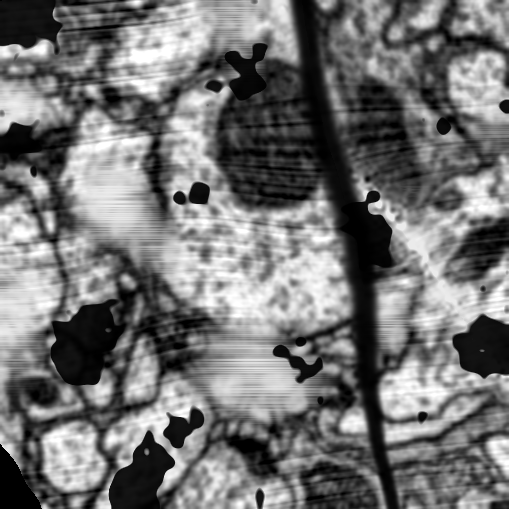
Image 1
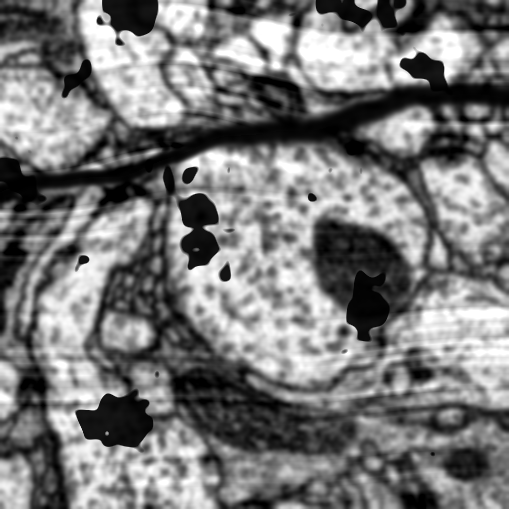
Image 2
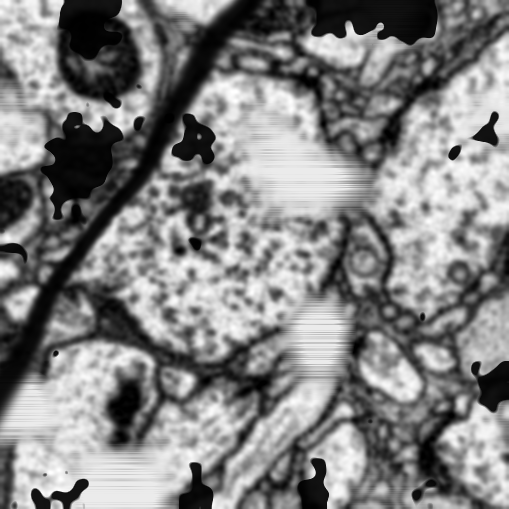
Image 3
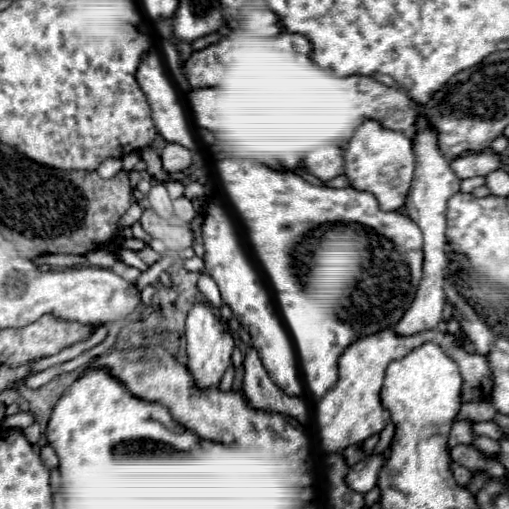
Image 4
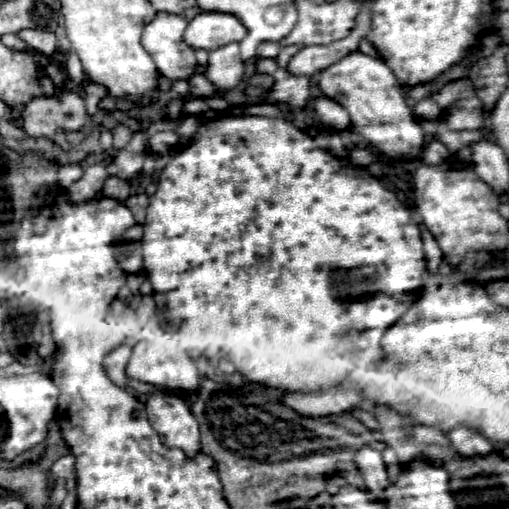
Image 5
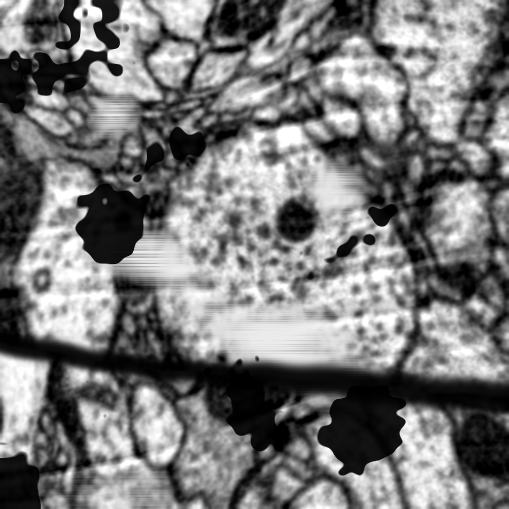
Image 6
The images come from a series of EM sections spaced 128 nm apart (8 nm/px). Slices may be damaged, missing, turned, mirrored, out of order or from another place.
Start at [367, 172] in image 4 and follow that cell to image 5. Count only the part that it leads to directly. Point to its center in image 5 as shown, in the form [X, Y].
[365, 86]

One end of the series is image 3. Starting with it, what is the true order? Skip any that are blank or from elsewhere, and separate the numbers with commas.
3, 6, 5, 2, 1, 4

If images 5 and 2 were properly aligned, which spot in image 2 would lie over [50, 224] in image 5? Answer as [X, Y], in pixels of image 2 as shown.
[71, 215]

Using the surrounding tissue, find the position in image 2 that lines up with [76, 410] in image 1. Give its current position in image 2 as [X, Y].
[208, 31]

